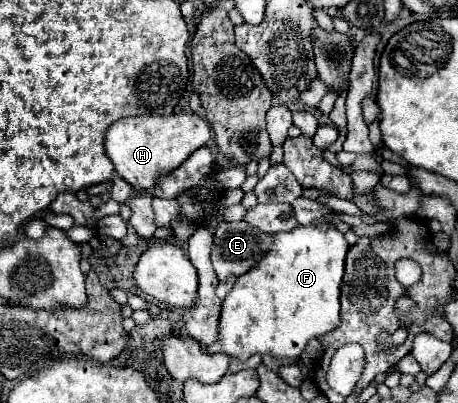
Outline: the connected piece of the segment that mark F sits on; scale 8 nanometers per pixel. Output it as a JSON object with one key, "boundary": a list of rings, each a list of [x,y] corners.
{"boundary":[[[307,224],[297,226],[289,232],[273,234],[273,246],[253,270],[237,278],[233,290],[223,300],[221,320],[219,320],[219,340],[205,350],[225,352],[239,360],[245,360],[253,354],[269,354],[275,358],[299,358],[305,344],[311,338],[319,338],[335,330],[341,322],[339,316],[339,286],[345,270],[345,254],[349,244],[333,224]]]}

